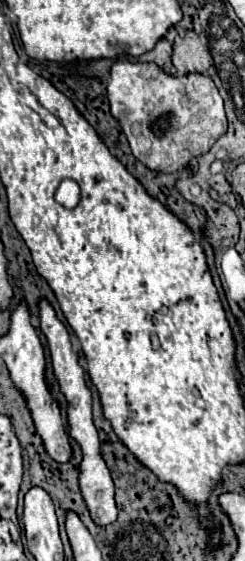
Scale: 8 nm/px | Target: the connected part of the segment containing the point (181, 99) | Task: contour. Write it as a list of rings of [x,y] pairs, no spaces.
[[[116,61],[110,69],[108,101],[112,115],[124,129],[134,157],[148,169],[162,173],[188,167],[190,159],[204,155],[228,127],[224,101],[210,77],[174,77],[164,73],[156,63]]]

